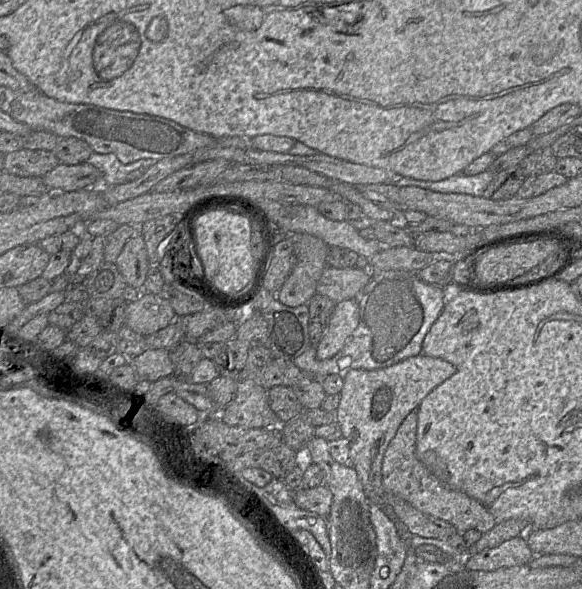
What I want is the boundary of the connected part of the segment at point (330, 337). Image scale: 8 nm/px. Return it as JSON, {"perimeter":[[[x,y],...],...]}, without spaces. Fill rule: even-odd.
{"perimeter":[[[355,299],[336,302],[325,333],[316,346],[316,357],[333,357],[344,346],[359,322],[359,306]]]}

